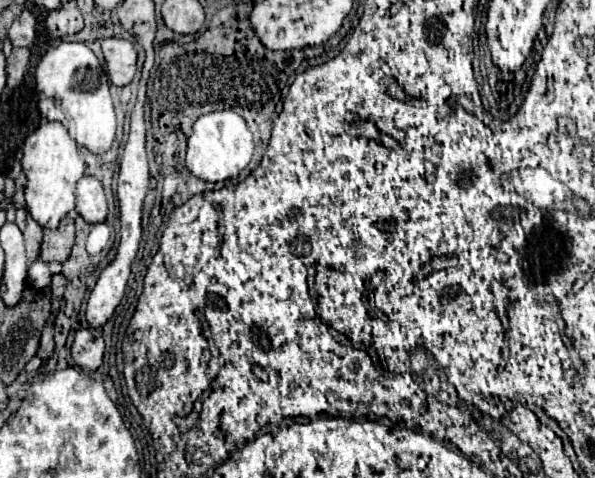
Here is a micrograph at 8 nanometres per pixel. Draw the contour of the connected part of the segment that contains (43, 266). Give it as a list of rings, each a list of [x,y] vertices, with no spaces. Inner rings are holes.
[[[34,260],[28,268],[28,284],[36,290],[42,290],[46,286],[50,286],[50,280],[52,280],[52,274],[48,270],[48,264],[44,260]]]

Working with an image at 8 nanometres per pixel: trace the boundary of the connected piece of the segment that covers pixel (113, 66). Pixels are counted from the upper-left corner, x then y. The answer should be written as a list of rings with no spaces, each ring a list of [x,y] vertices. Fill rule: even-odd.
[[[106,38],[102,52],[108,68],[108,76],[114,86],[126,86],[136,74],[136,48],[122,38]]]

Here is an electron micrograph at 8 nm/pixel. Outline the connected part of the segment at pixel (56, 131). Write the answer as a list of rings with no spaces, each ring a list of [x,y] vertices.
[[[46,122],[32,132],[24,140],[22,170],[26,174],[24,194],[30,216],[44,228],[58,228],[58,222],[76,208],[76,184],[86,174],[86,164],[68,128],[60,122]]]

